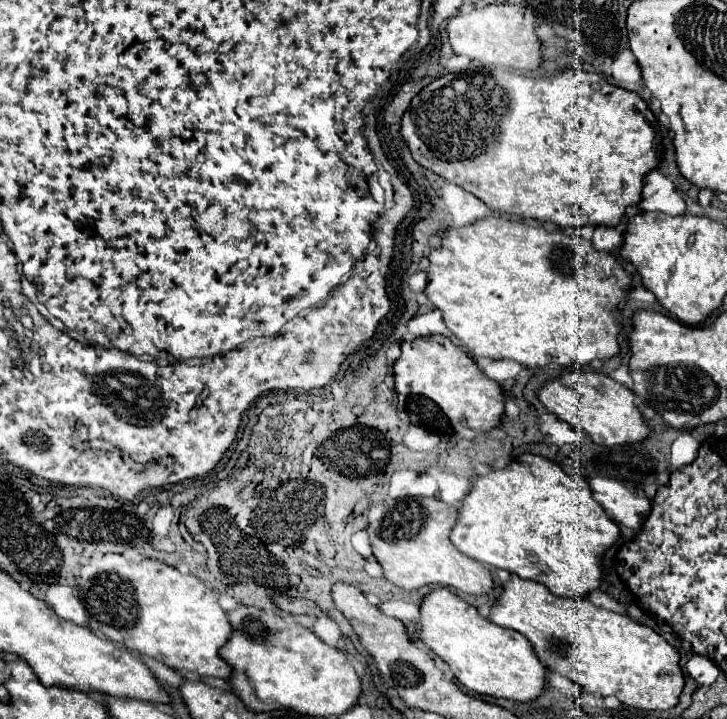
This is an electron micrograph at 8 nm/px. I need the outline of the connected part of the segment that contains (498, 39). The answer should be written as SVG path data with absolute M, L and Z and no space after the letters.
M487 5L471 13L459 13L447 23L451 47L457 55L473 57L485 65L505 67L513 71L535 71L541 65L541 41L537 37L537 21L531 9L523 5Z

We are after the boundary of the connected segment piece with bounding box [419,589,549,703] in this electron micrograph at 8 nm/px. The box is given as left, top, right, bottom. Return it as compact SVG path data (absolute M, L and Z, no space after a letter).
M435 589L423 599L419 639L451 667L455 679L469 691L521 703L533 701L545 691L549 669L535 657L533 645L521 633L487 621L449 589Z

